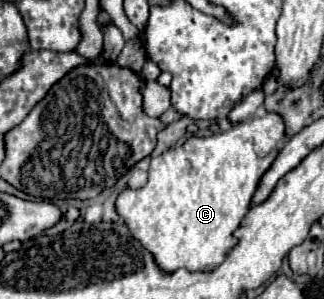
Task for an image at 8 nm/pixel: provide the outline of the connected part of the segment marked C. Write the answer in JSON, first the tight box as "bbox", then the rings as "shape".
{"bbox":[115,113,283,273],"shape":[[[267,113],[253,121],[241,121],[225,133],[209,137],[191,137],[179,147],[171,147],[151,159],[149,181],[141,189],[125,189],[115,201],[117,215],[125,221],[133,237],[153,255],[159,269],[173,273],[177,269],[203,271],[217,267],[227,251],[235,247],[233,231],[251,207],[251,195],[263,173],[271,167],[277,155],[277,143],[283,139],[283,119],[277,113]]]}

